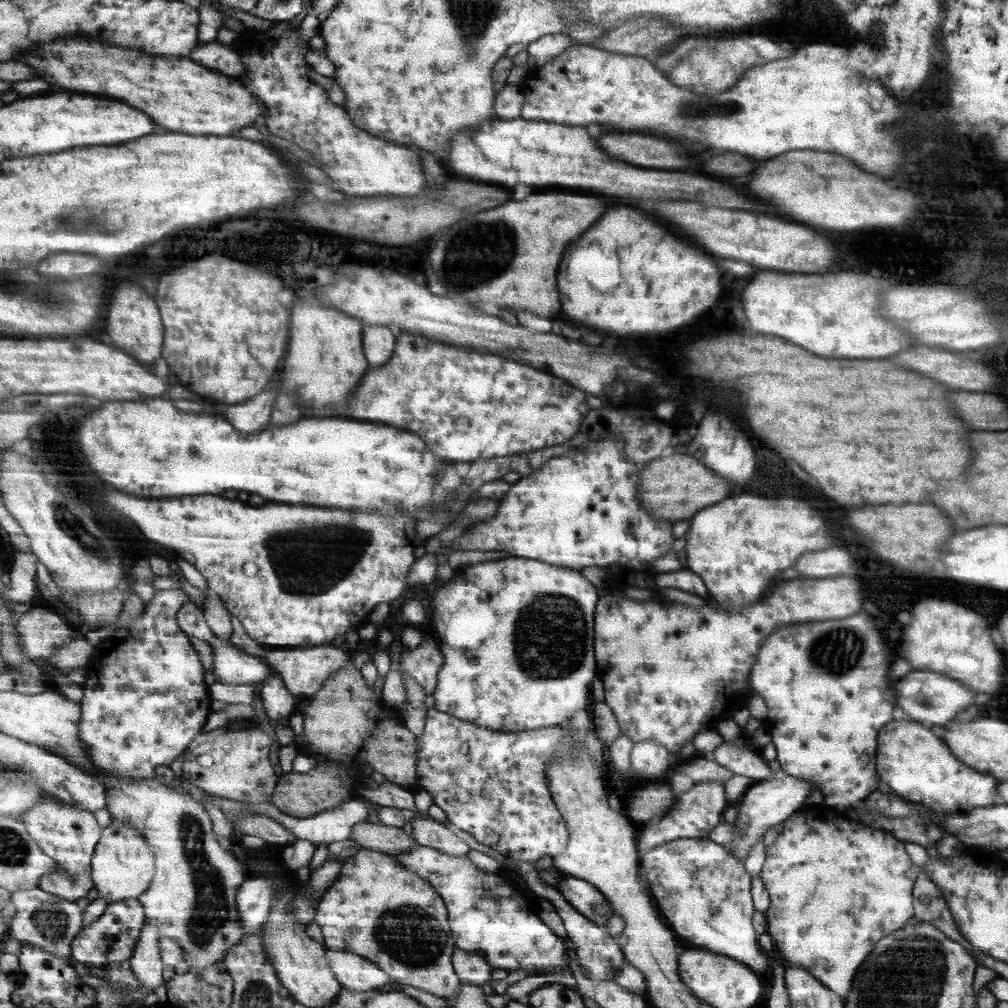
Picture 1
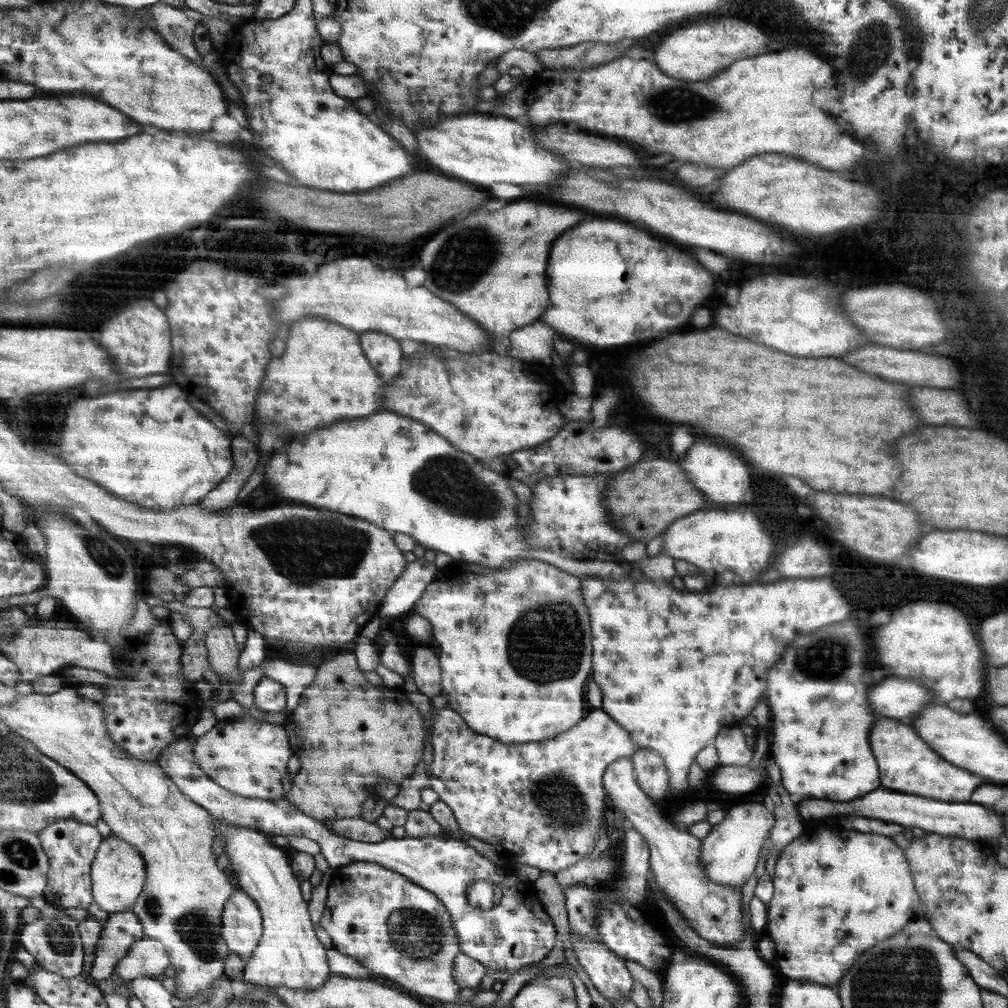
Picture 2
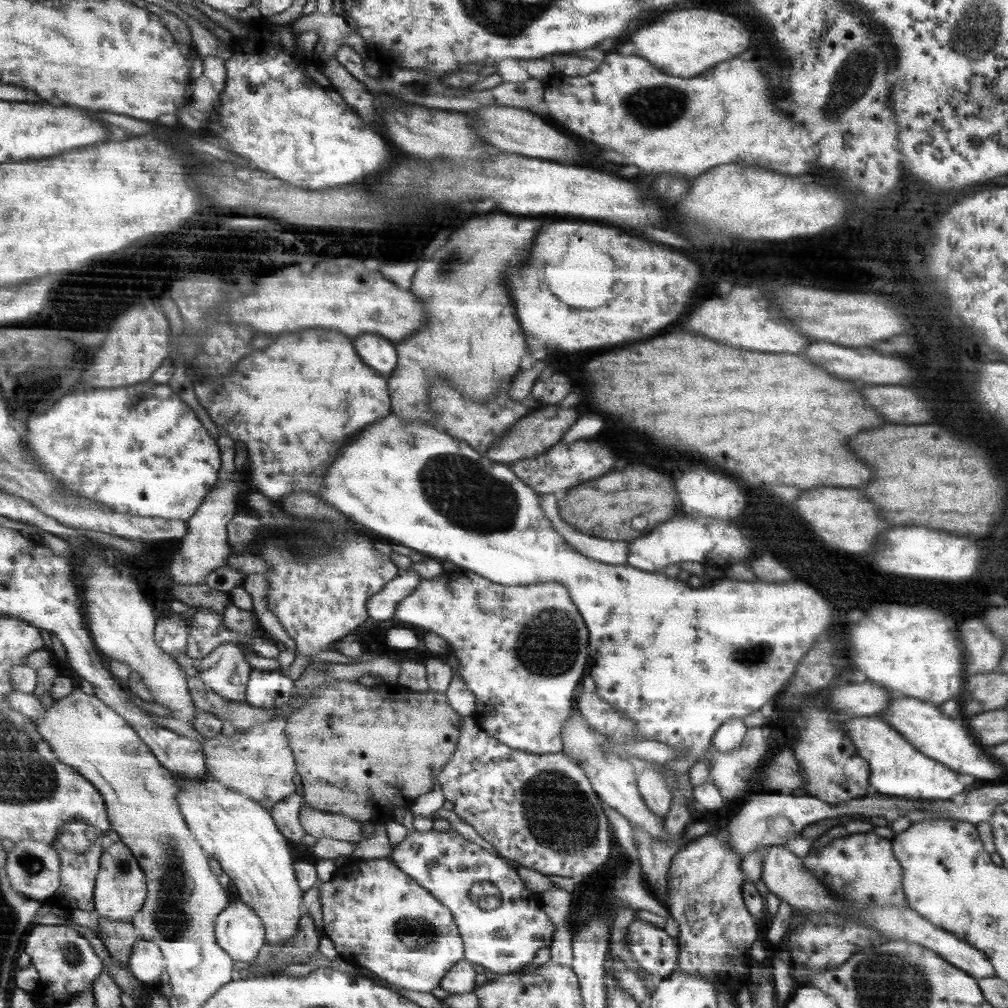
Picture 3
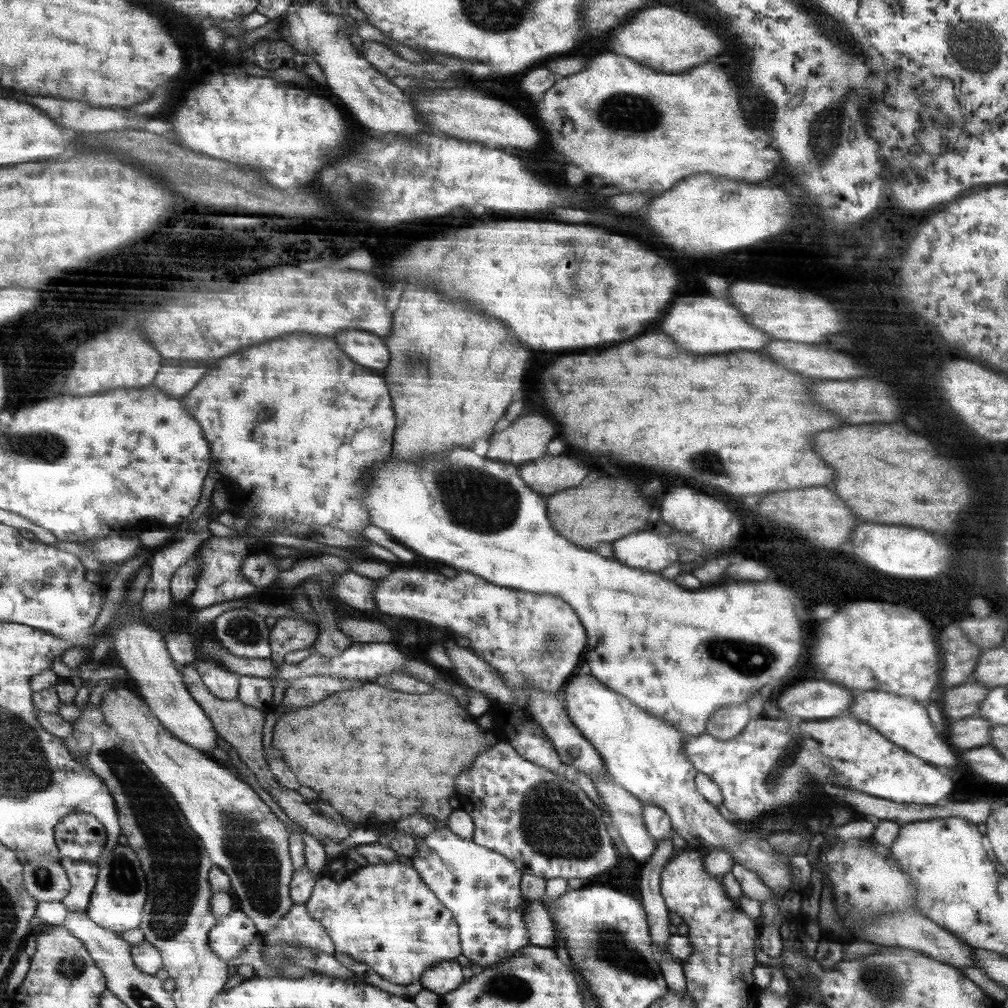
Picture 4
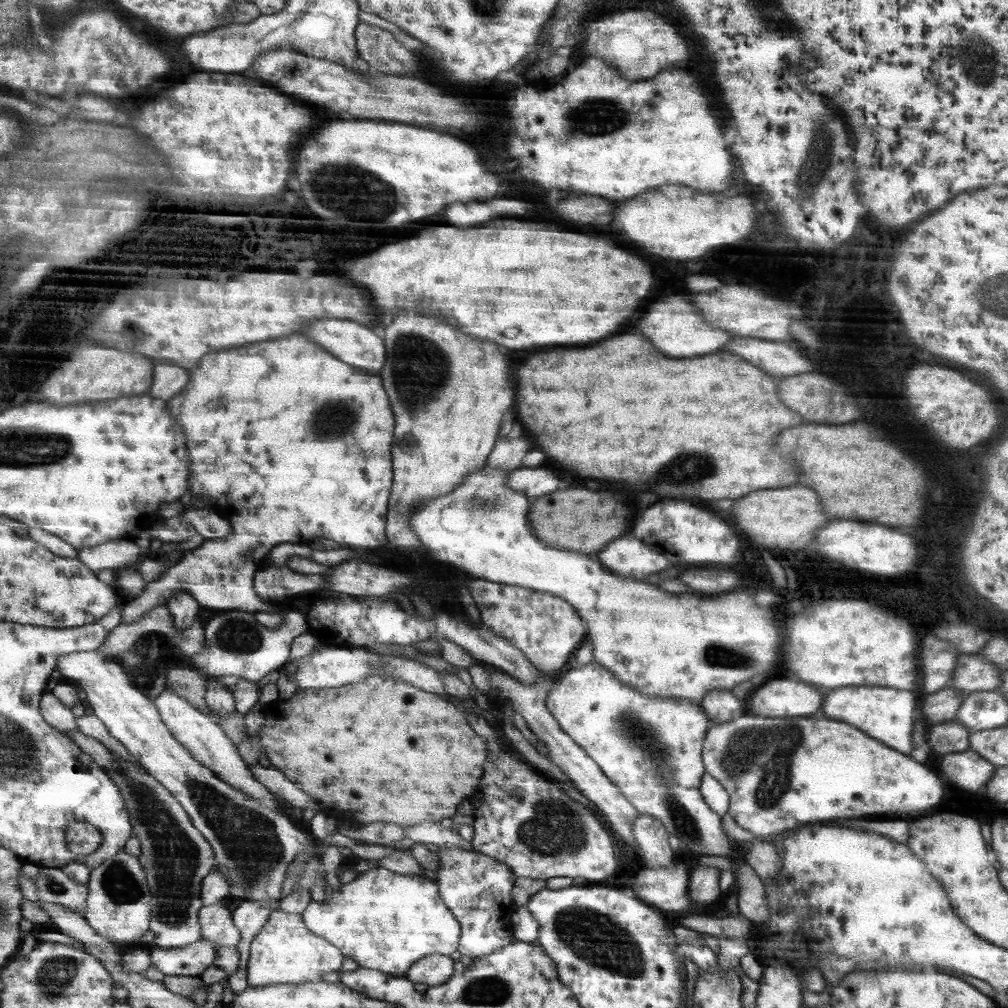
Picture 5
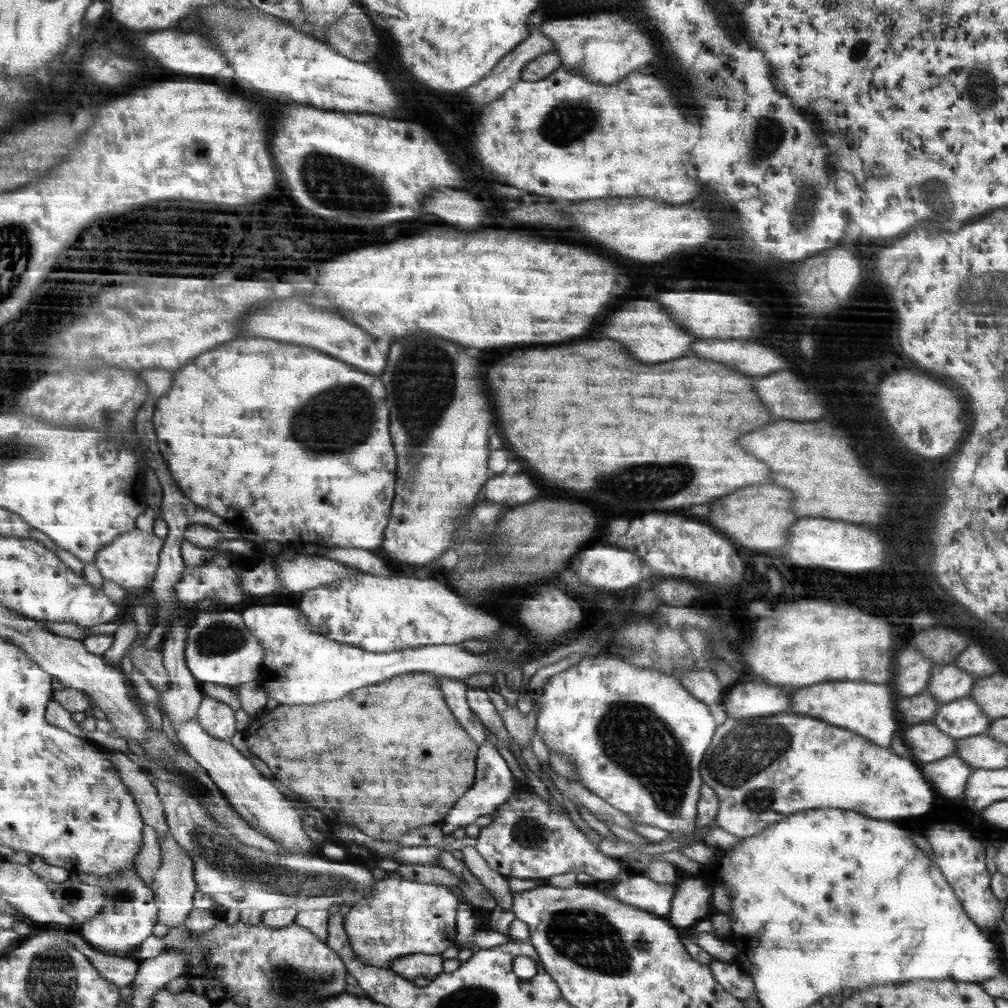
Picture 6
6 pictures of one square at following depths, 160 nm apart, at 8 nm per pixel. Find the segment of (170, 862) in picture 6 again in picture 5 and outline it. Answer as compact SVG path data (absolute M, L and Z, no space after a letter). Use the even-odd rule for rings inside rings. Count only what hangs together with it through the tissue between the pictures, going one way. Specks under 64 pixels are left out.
M111 752L113 756L113 766L105 769L109 778L119 786L121 796L127 804L127 810L131 814L131 824L133 824L134 836L141 842L141 855L139 856L144 866L151 896L153 896L153 913L150 930L156 934L155 946L164 949L178 949L193 944L201 940L202 928L199 920L200 910L204 907L202 898L202 888L205 877L212 873L212 868L216 863L216 854L212 844L205 838L191 821L190 815L165 786L147 773L142 766L137 766L129 762L127 757L121 757L117 753Z

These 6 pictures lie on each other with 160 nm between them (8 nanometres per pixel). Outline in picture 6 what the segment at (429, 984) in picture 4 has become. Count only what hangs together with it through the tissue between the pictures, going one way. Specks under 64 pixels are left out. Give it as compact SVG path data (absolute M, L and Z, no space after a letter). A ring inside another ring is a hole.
M408 954L394 958L390 969L410 981L421 977L432 981L444 972L444 960L441 955Z

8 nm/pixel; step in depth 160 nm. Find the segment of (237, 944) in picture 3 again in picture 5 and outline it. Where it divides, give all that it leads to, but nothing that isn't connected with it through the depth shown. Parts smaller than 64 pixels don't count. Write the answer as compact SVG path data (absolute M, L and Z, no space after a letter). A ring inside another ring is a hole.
M203 939L178 949L151 949L152 966L164 976L200 977L215 960L216 942Z

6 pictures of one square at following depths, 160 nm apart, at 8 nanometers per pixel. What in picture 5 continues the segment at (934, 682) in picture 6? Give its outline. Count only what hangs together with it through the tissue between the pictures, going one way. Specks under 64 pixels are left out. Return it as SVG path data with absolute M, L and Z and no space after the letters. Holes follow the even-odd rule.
M959 654L949 686L965 696L972 692L995 690L1000 672L976 655Z

